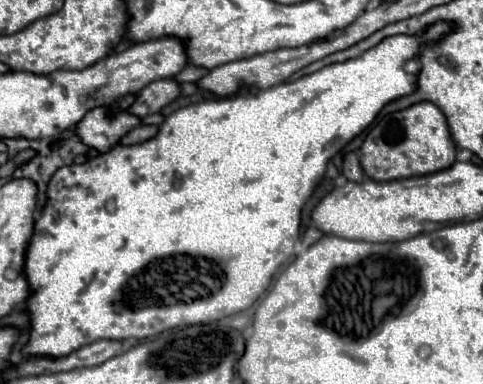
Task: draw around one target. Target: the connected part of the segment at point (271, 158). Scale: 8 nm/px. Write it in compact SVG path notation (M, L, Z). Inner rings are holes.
M435 22L425 28L421 34L395 34L383 38L377 46L369 48L357 58L337 62L331 66L323 66L321 70L301 76L299 80L277 84L267 90L259 90L257 94L247 96L229 96L229 98L211 98L199 104L191 104L185 108L179 108L171 116L165 118L155 138L135 144L135 146L117 146L111 152L99 154L91 158L87 164L71 164L65 168L59 168L55 176L49 182L47 188L47 206L41 214L41 218L35 222L35 232L31 236L29 248L27 248L27 260L25 260L25 276L29 280L29 286L33 294L27 300L27 310L31 312L31 338L23 348L23 354L43 354L43 356L67 356L75 352L77 348L91 344L95 340L125 340L125 338L149 338L163 330L179 328L187 324L187 312L189 312L189 324L207 324L213 320L221 320L225 316L243 312L253 306L253 302L269 288L271 278L275 270L285 264L291 254L293 246L299 240L299 228L301 228L301 208L313 194L315 186L323 180L327 162L341 152L355 136L359 136L383 110L385 104L409 96L413 90L417 90L417 76L407 74L403 70L405 62L417 60L421 54L421 48L427 44L433 44L441 40L445 34L453 32L453 22ZM175 174L181 178L181 186L175 188Z

